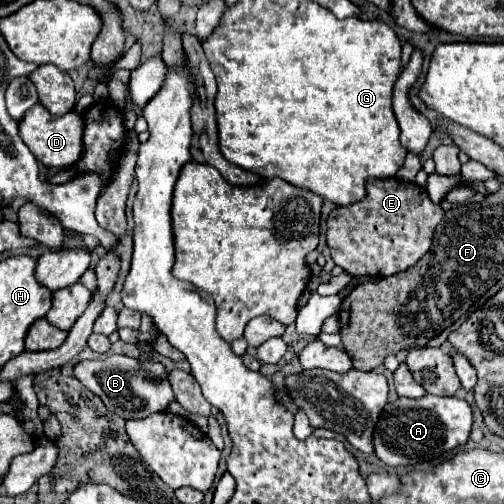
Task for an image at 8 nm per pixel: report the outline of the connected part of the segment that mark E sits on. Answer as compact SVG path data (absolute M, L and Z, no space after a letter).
M396 177L370 179L364 200L338 206L326 220L326 242L336 266L350 276L384 278L414 266L432 244L436 224L444 218L440 204L432 204L422 186Z

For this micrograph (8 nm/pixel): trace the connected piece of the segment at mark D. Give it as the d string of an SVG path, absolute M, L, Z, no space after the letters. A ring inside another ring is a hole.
M34 104L18 122L20 136L24 144L32 150L36 160L42 162L44 166L54 166L54 168L70 168L78 162L82 154L82 130L84 130L82 126L84 126L82 114L72 110L64 116L52 116L42 104Z

